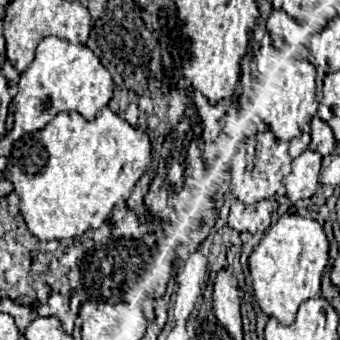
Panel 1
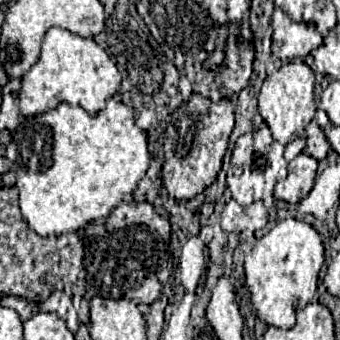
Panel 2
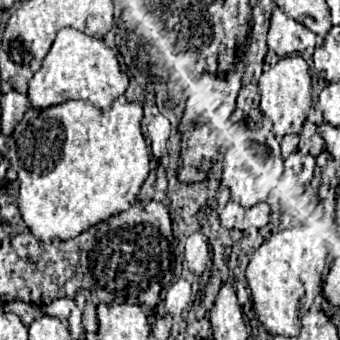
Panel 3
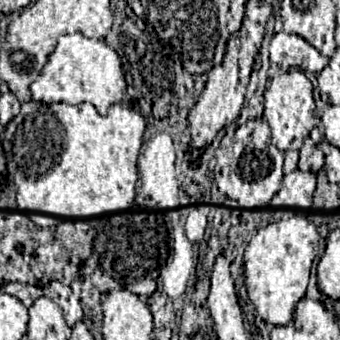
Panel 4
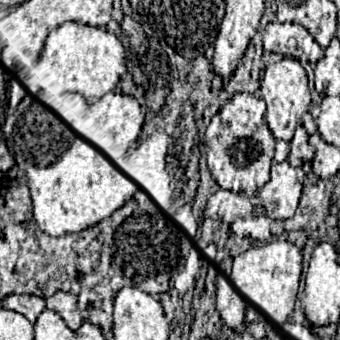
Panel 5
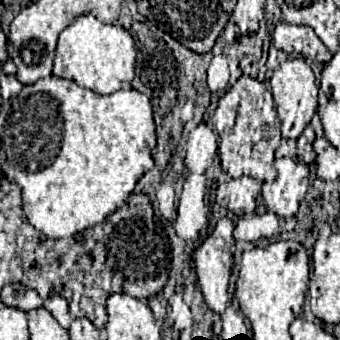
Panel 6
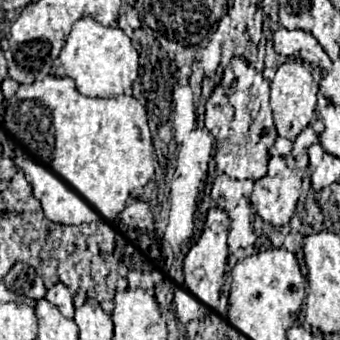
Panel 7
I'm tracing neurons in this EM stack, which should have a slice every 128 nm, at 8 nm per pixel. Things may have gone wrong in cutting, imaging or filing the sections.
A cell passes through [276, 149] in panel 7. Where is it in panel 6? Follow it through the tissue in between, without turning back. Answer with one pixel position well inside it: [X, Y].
[288, 148]

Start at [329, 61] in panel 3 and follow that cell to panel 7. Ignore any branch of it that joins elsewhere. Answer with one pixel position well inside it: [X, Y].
[338, 87]

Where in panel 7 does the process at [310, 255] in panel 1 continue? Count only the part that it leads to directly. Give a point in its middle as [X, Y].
[268, 293]

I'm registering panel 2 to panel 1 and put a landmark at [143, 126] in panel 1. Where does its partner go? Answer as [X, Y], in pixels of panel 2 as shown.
[145, 122]

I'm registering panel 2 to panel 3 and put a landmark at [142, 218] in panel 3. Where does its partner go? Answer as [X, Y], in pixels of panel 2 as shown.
[139, 214]

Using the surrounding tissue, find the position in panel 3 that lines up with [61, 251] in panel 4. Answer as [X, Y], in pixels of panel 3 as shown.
[64, 268]

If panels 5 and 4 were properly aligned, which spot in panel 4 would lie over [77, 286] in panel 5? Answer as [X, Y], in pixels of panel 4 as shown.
[70, 276]

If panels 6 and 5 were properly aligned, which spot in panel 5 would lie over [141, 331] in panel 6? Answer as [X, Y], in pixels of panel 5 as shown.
[152, 325]

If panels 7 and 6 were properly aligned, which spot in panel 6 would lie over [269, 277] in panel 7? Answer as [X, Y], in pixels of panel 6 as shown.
[273, 272]

